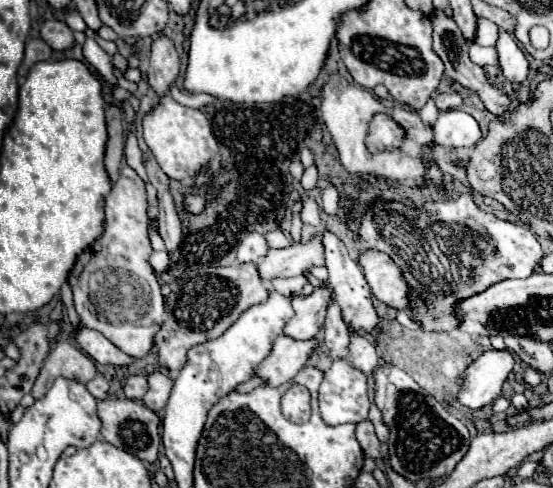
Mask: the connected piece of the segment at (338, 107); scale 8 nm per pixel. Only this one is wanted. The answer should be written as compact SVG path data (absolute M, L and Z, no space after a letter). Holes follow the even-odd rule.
M331 75L329 81L325 83L321 111L323 111L323 121L339 151L339 159L349 173L373 175L373 177L379 177L385 181L401 181L401 173L413 173L413 169L427 169L427 163L423 157L423 147L433 143L433 129L431 129L431 125L423 123L419 115L413 115L413 113L407 113L401 109L387 109L385 103L381 99L377 99L371 91L367 91L363 87L355 87L355 83L349 83L339 75ZM375 113L389 113L397 123L403 125L403 129L407 131L407 137L405 137L401 151L379 153L379 155L371 155L367 151L367 147L365 147L367 125Z

